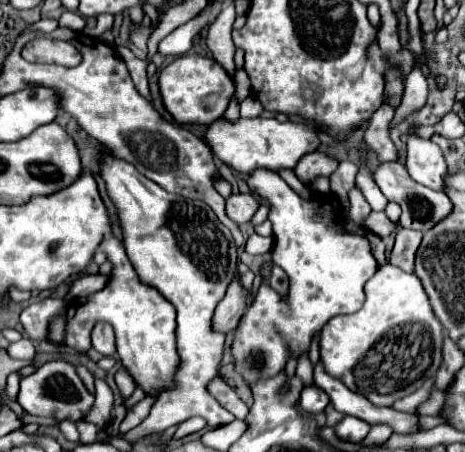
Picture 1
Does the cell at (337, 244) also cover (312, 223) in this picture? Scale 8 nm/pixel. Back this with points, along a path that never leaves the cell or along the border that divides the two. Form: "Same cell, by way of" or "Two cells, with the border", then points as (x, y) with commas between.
Same cell, by way of (323, 233)

